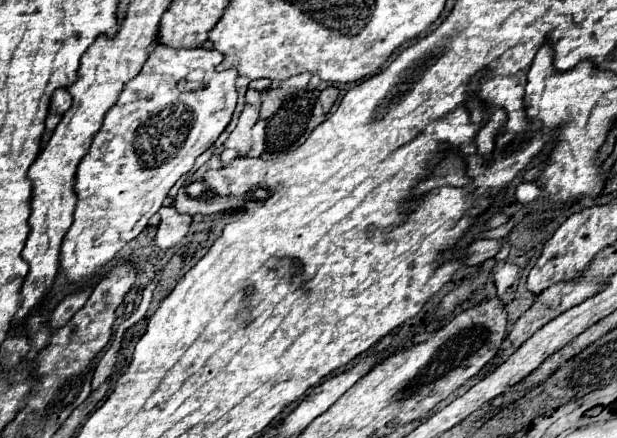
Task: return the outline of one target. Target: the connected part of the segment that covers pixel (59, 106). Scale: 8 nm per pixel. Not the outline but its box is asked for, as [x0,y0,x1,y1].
[50,90,72,114]

